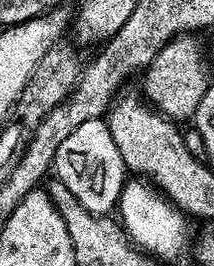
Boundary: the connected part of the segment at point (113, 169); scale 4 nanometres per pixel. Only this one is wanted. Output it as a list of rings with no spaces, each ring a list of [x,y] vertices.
[[[107,120],[87,121],[78,127],[78,131],[72,132],[58,147],[54,173],[59,181],[66,183],[74,199],[78,199],[88,213],[111,214],[117,208],[120,193],[125,187],[126,170],[122,155],[108,130]]]

